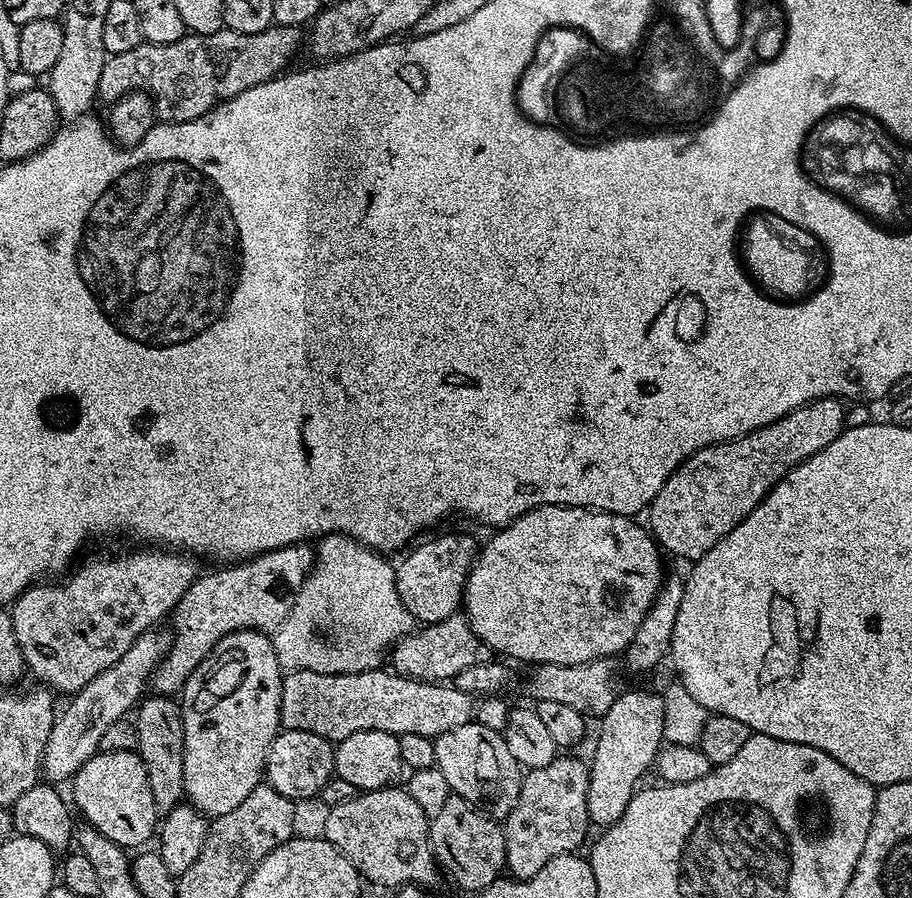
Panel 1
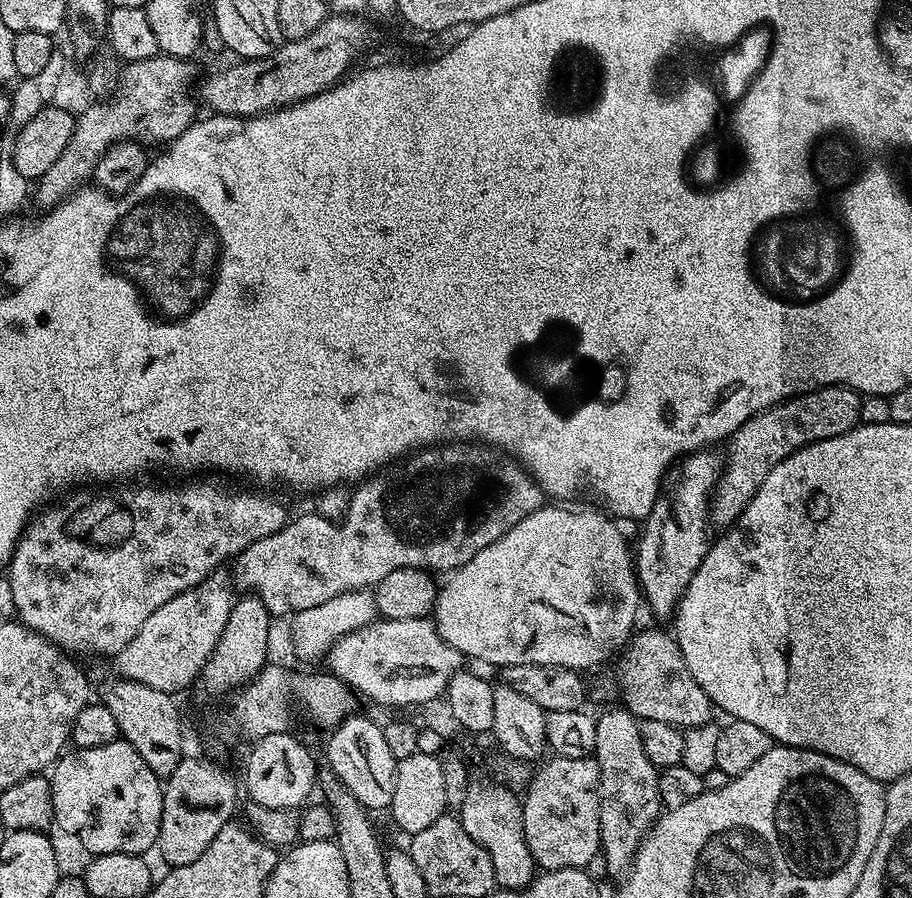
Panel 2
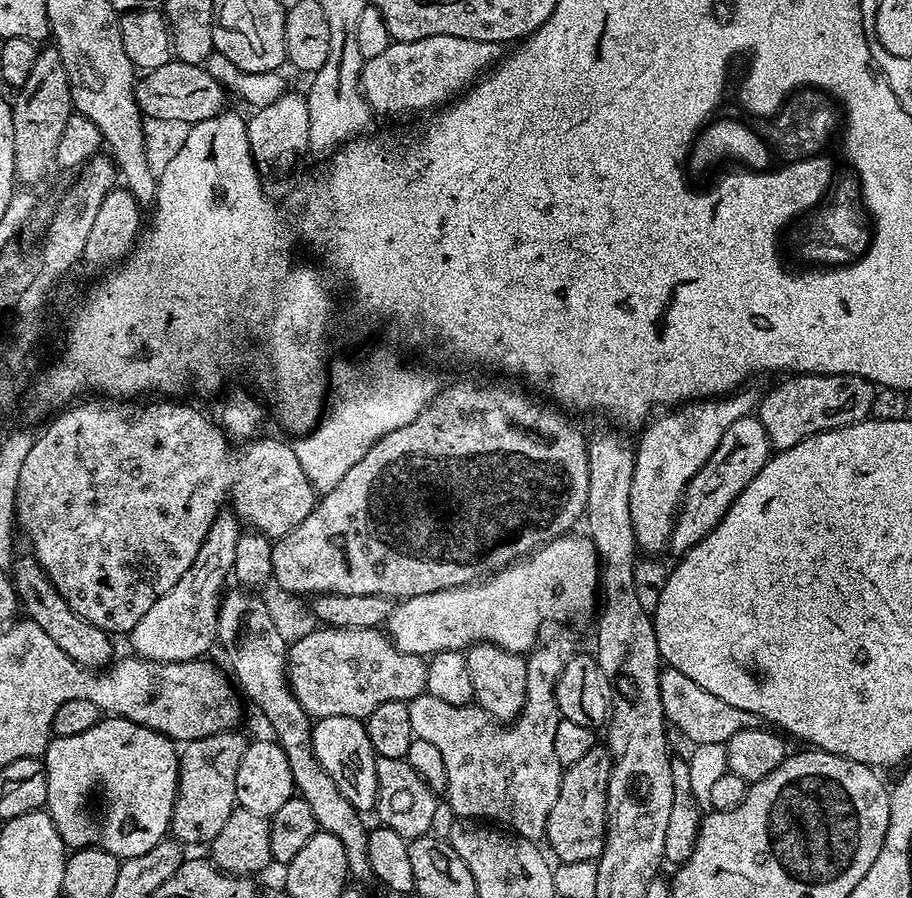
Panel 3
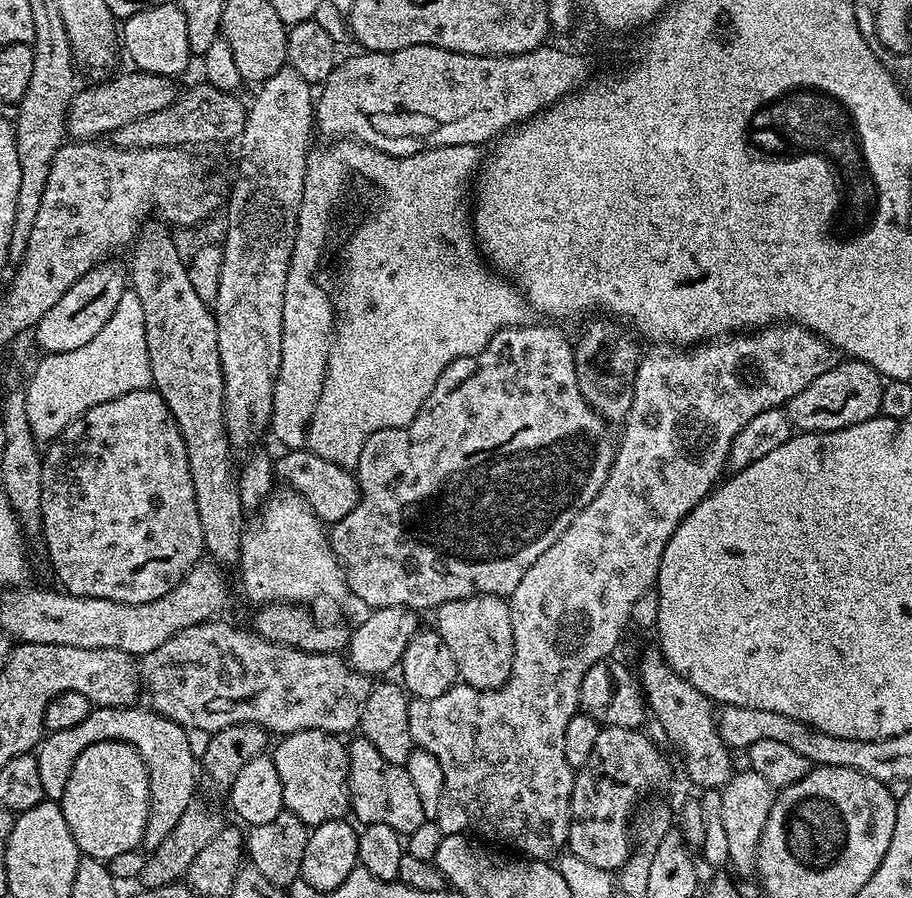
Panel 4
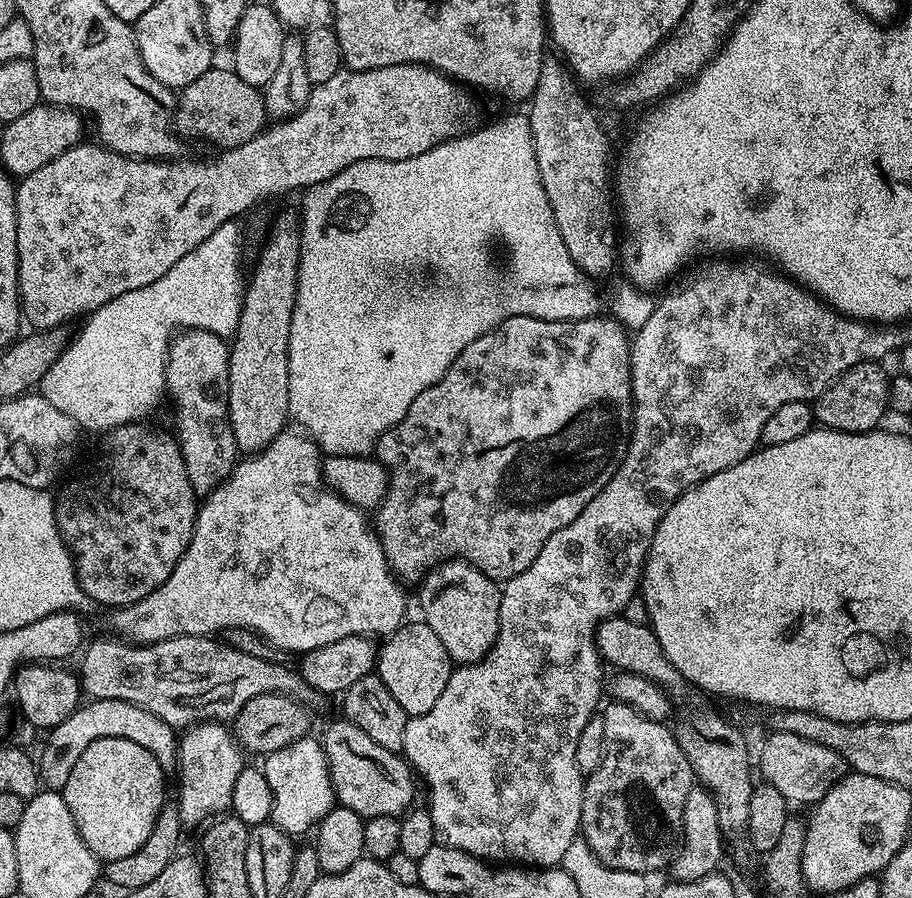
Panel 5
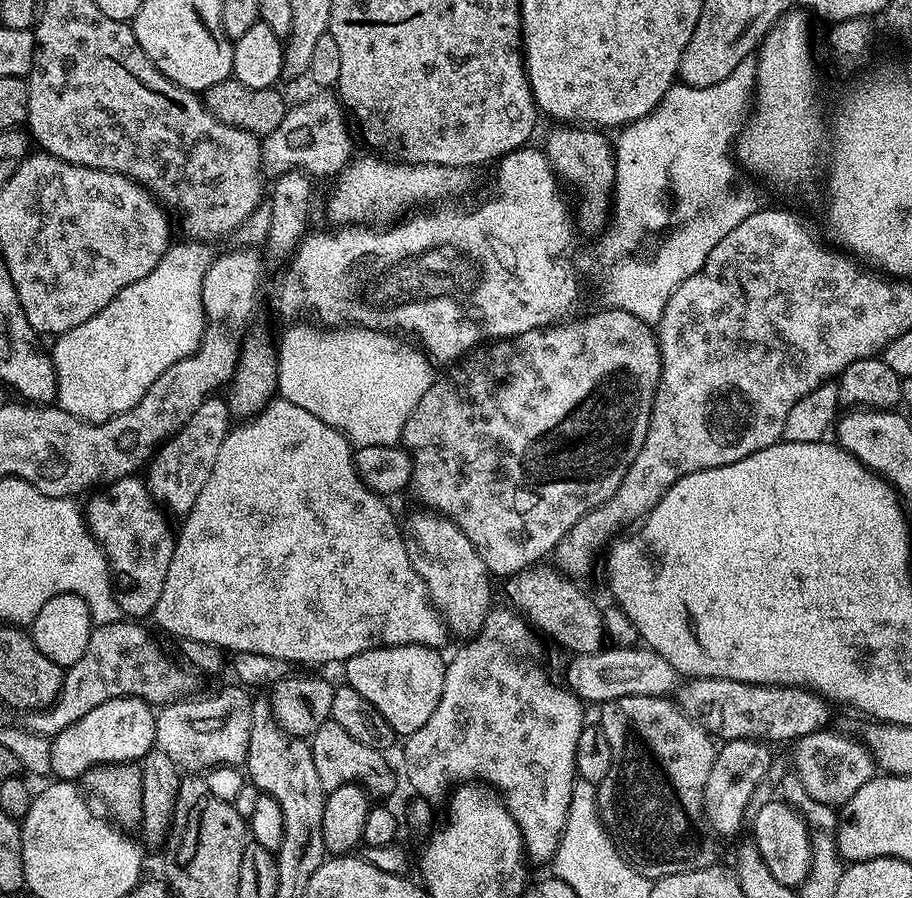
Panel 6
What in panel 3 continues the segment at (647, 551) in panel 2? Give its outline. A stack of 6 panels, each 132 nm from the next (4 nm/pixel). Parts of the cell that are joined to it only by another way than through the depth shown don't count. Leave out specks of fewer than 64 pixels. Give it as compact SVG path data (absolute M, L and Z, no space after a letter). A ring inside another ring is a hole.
M752 414L735 420L722 434L706 466L702 466L702 470L698 470L698 474L694 474L694 478L686 486L684 499L680 502L672 527L671 551L683 554L702 542L702 538L706 538L706 534L710 534L710 530L714 530L718 522L722 522L738 494L742 494L742 490L746 490L749 482L760 473L769 455L768 435L760 420Z

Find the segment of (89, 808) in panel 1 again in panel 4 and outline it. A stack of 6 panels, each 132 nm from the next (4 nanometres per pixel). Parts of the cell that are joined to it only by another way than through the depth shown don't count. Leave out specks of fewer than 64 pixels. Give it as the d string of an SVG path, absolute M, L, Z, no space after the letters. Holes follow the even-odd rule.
M93 707L89 716L83 722L78 722L78 726L70 726L70 730L48 732L41 739L35 757L45 797L60 802L70 772L79 755L88 746L103 740L121 740L128 743L141 756L149 772L149 818L142 844L145 849L153 850L170 834L182 814L194 803L192 795L196 792L196 776L198 780L198 756L197 753L196 756L192 753L192 744L188 741L189 733L181 724L161 716L151 707L140 707Z

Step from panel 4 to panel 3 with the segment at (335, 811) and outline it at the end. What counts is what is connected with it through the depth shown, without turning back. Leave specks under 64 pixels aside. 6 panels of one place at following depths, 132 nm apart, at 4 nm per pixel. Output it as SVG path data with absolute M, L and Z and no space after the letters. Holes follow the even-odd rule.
M353 716L338 718L319 718L312 726L312 745L318 762L334 778L334 786L353 804L361 814L371 813L376 807L378 794L378 770L376 769L376 751L370 742L368 726L364 720L355 720Z

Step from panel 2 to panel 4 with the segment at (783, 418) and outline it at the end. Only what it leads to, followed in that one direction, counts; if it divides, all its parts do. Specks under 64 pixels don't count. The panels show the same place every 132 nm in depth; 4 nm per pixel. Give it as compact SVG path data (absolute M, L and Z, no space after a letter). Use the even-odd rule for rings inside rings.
M848 358L826 370L826 374L818 374L806 390L794 394L787 402L786 411L797 433L842 430L880 415L885 383L885 377L874 366Z

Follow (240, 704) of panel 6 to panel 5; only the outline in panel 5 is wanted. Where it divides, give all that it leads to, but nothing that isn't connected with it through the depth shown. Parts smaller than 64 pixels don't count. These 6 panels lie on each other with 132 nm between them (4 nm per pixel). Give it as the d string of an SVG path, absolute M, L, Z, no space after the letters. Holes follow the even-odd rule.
M204 721L187 729L177 741L176 774L178 805L183 827L201 827L231 807L234 784L246 762L243 751L231 729L217 721Z

